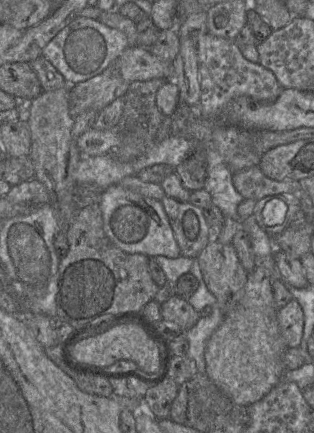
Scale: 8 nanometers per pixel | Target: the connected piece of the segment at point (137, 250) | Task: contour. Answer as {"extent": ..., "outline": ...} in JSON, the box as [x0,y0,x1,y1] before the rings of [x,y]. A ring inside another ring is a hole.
{"extent":[99,184,180,259],"outline":[[[115,184],[102,192],[99,206],[106,236],[125,253],[142,254],[148,258],[164,256],[176,259],[180,256],[180,249],[160,200],[142,196]]]}

